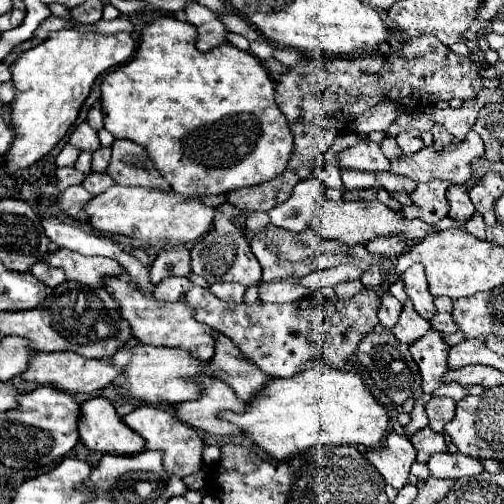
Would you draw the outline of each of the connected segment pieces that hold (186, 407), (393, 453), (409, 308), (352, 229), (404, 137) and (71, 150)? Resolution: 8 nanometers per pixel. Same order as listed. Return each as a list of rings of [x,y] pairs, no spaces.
[[[205,377],[201,381],[205,385],[205,393],[201,393],[199,399],[195,401],[185,401],[181,405],[175,405],[175,415],[185,421],[189,427],[211,433],[211,435],[235,435],[241,433],[233,423],[221,421],[219,411],[231,409],[231,411],[245,411],[245,403],[235,397],[233,389],[215,379],[215,377]]]
[[[391,431],[379,449],[371,449],[367,453],[367,459],[377,467],[387,485],[401,489],[407,483],[409,467],[415,461],[415,455],[417,451],[413,449],[413,443],[405,435]]]
[[[407,299],[407,301],[403,303],[401,317],[399,317],[397,325],[395,325],[391,331],[393,331],[393,335],[395,335],[401,343],[407,343],[407,345],[409,345],[409,343],[417,341],[419,337],[423,337],[423,333],[427,333],[429,329],[431,329],[429,323],[427,323],[421,315],[415,313],[413,303]]]
[[[325,199],[319,215],[311,221],[311,227],[321,231],[325,235],[325,239],[337,239],[339,243],[345,243],[349,247],[367,243],[367,241],[371,241],[375,237],[383,237],[383,235],[399,235],[409,245],[415,245],[427,233],[433,233],[431,225],[427,225],[419,219],[405,219],[405,217],[401,217],[401,211],[393,211],[379,201],[337,201],[335,203],[335,201]]]
[[[409,129],[401,135],[397,135],[397,145],[401,147],[401,151],[405,155],[411,155],[411,153],[417,153],[421,151],[425,145],[423,145],[423,139],[421,139],[421,133],[417,129]]]
[[[65,145],[63,147],[63,151],[57,155],[57,167],[67,167],[67,165],[75,165],[75,161],[77,161],[77,157],[79,157],[79,149],[75,149],[73,145]]]

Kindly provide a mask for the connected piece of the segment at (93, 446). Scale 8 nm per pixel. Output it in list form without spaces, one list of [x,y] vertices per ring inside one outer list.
[[[105,397],[85,401],[77,425],[79,441],[91,451],[105,455],[135,455],[145,447],[145,441],[121,421],[115,407]]]

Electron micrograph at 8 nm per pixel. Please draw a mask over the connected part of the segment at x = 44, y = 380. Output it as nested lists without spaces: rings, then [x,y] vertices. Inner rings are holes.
[[[73,351],[57,353],[33,353],[29,359],[27,373],[21,375],[23,381],[33,381],[39,385],[53,385],[67,393],[95,393],[121,377],[121,371],[103,359],[85,359]]]

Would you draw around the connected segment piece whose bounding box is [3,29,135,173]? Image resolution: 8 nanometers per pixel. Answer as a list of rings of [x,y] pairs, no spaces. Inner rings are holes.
[[[63,29],[51,33],[45,43],[21,53],[9,67],[11,81],[15,85],[15,97],[9,103],[15,139],[13,149],[9,149],[9,155],[3,159],[3,169],[7,173],[15,173],[49,155],[75,123],[93,81],[107,69],[127,63],[133,51],[135,43],[129,33],[83,35],[77,29]]]

